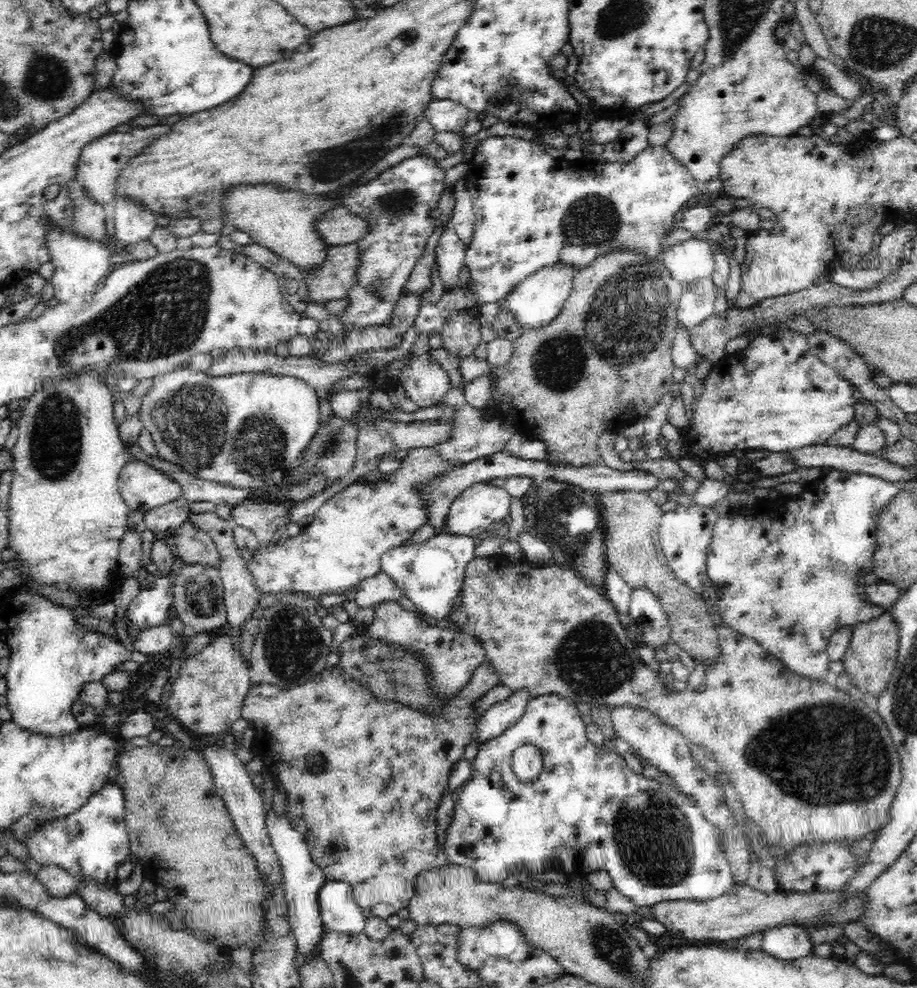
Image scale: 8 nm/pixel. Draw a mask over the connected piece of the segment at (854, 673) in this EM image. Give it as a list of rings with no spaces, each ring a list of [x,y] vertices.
[[[887,611],[852,628],[851,640],[841,661],[845,665],[844,672],[850,675],[851,682],[859,690],[859,694],[877,697],[888,686],[888,681],[896,668],[897,634],[897,626],[893,624],[892,618],[889,618]]]

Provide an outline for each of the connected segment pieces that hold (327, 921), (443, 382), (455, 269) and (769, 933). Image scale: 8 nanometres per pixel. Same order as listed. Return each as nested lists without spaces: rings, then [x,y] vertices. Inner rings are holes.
[[[327,880],[319,888],[317,897],[325,930],[350,935],[363,932],[367,917],[355,902],[349,884]]]
[[[430,352],[408,362],[398,380],[404,384],[408,398],[420,408],[440,404],[446,391],[451,388],[447,370],[440,362],[433,360]]]
[[[448,226],[443,230],[436,247],[436,264],[440,269],[440,278],[444,283],[445,290],[466,287],[466,284],[459,280],[458,274],[465,264],[465,245],[453,230]]]
[[[784,925],[765,931],[761,949],[778,960],[790,961],[812,956],[814,946],[807,927]]]

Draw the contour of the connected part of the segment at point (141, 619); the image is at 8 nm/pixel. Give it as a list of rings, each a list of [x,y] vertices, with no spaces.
[[[162,574],[153,584],[148,584],[146,589],[140,588],[139,593],[126,608],[129,621],[140,630],[152,628],[166,622],[168,612],[172,606],[173,578]]]

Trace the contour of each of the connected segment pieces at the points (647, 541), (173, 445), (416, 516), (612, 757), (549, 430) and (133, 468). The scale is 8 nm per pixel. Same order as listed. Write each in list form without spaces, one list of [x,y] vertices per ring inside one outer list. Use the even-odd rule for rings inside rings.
[[[608,491],[598,502],[601,520],[606,526],[606,560],[631,589],[644,587],[660,598],[671,624],[671,639],[684,648],[693,660],[702,660],[712,666],[719,655],[716,626],[708,614],[704,599],[677,578],[669,568],[659,545],[659,526],[662,510],[652,501],[649,491]]]
[[[180,367],[163,376],[154,377],[148,393],[141,397],[137,405],[139,407],[139,416],[141,416],[140,420],[144,423],[144,426],[146,426],[145,429],[150,433],[154,444],[156,444],[158,457],[172,464],[181,466],[184,470],[192,473],[196,478],[212,480],[212,482],[220,482],[220,484],[224,485],[230,484],[230,486],[234,486],[234,488],[263,488],[266,486],[266,483],[279,479],[282,470],[289,469],[300,460],[303,450],[308,447],[311,440],[315,438],[316,432],[318,432],[320,428],[320,399],[316,390],[298,377],[283,374],[237,373],[236,375],[232,374],[220,376],[220,378],[213,378],[208,374],[204,374],[204,372],[196,372],[186,367]]]
[[[436,447],[409,448],[401,459],[400,468],[389,474],[384,473],[381,481],[354,481],[324,502],[313,514],[314,520],[306,526],[308,532],[288,537],[285,541],[259,544],[245,565],[245,568],[250,566],[248,572],[252,575],[253,584],[260,592],[278,594],[280,590],[288,590],[290,594],[308,594],[320,598],[324,594],[344,593],[352,586],[358,586],[360,582],[374,578],[378,574],[381,556],[397,545],[407,544],[412,534],[428,523],[426,505],[422,501],[418,486],[458,467],[458,461],[450,463],[440,459]]]
[[[540,695],[531,697],[528,700],[527,711],[520,717],[520,720],[507,728],[500,736],[491,738],[486,742],[479,743],[478,753],[471,762],[472,776],[470,780],[454,791],[453,798],[456,802],[454,816],[450,821],[448,830],[446,831],[446,842],[443,848],[446,853],[448,862],[452,865],[460,867],[470,867],[475,872],[477,880],[480,882],[500,882],[504,880],[502,876],[512,874],[516,870],[516,866],[526,866],[528,862],[534,864],[534,868],[542,868],[546,864],[562,864],[566,868],[560,868],[560,872],[566,874],[580,874],[580,872],[594,872],[594,870],[606,870],[612,877],[612,883],[616,890],[629,898],[634,905],[638,907],[648,907],[654,904],[676,901],[706,901],[713,900],[722,896],[735,885],[734,875],[726,853],[722,848],[722,834],[714,829],[712,824],[708,824],[702,816],[702,811],[694,806],[696,802],[691,797],[685,796],[677,790],[674,785],[656,782],[650,778],[636,774],[630,770],[623,756],[616,751],[606,752],[602,747],[590,742],[586,732],[587,725],[582,721],[580,712],[575,703],[568,698],[560,695]],[[523,744],[536,745],[544,753],[544,768],[540,775],[533,782],[520,782],[512,771],[512,753],[518,746]]]
[[[616,250],[608,255],[599,256],[588,266],[576,271],[573,276],[572,291],[564,302],[560,314],[544,328],[525,331],[513,342],[513,356],[508,360],[508,364],[496,366],[498,388],[492,390],[492,402],[489,402],[490,408],[494,409],[494,417],[508,421],[514,426],[516,433],[534,441],[544,442],[547,452],[547,458],[543,460],[544,462],[553,464],[553,466],[570,465],[576,467],[602,464],[602,454],[596,445],[604,432],[623,429],[622,422],[626,422],[626,426],[633,424],[648,410],[654,408],[660,402],[660,398],[672,388],[673,371],[676,368],[672,360],[672,343],[679,323],[677,322],[677,309],[672,306],[672,302],[668,298],[667,287],[662,281],[663,277],[660,276],[660,273],[661,271],[656,269],[647,258],[643,258],[632,250]]]
[[[128,461],[120,471],[119,491],[130,510],[145,513],[182,498],[182,485],[146,461]]]

